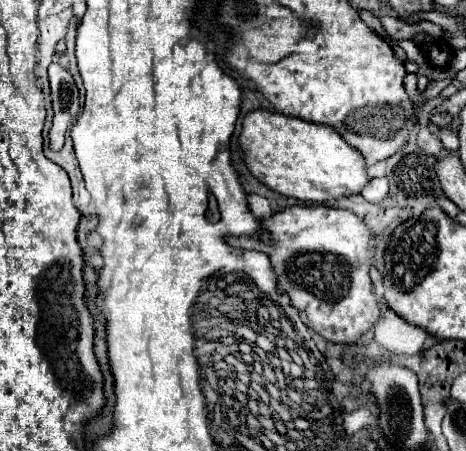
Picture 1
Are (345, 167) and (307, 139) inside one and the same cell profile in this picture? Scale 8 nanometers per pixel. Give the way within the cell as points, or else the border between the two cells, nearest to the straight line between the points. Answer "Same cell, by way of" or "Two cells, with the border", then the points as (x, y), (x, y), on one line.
Same cell, by way of (327, 149)

